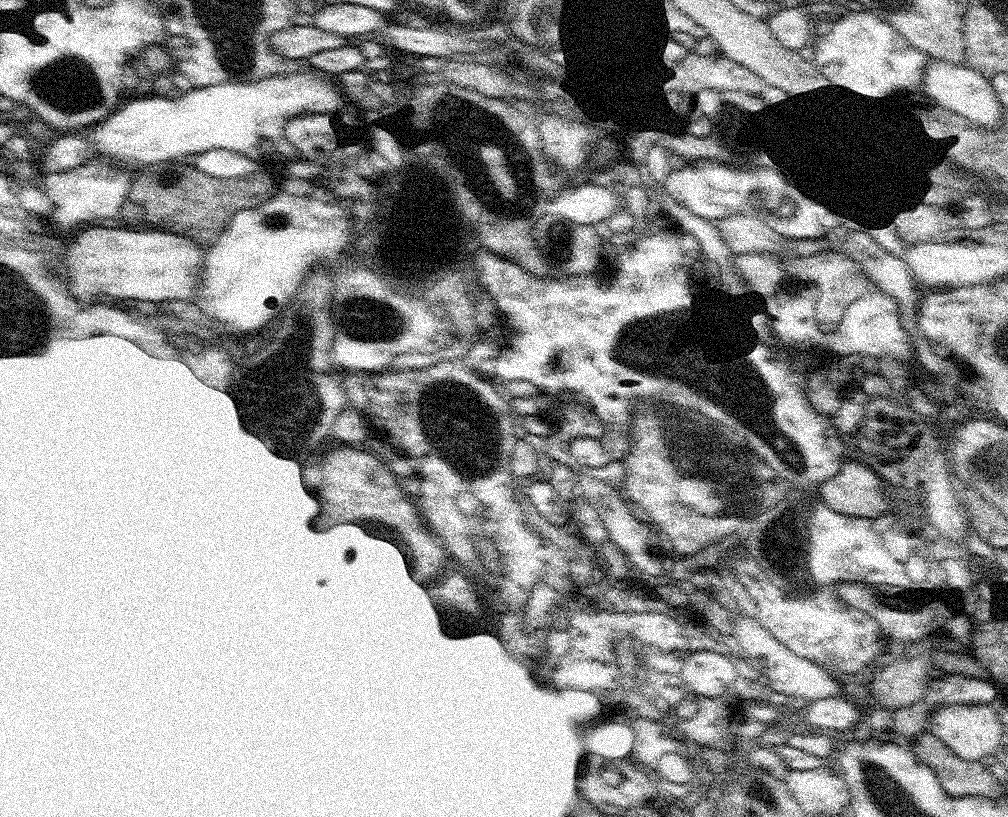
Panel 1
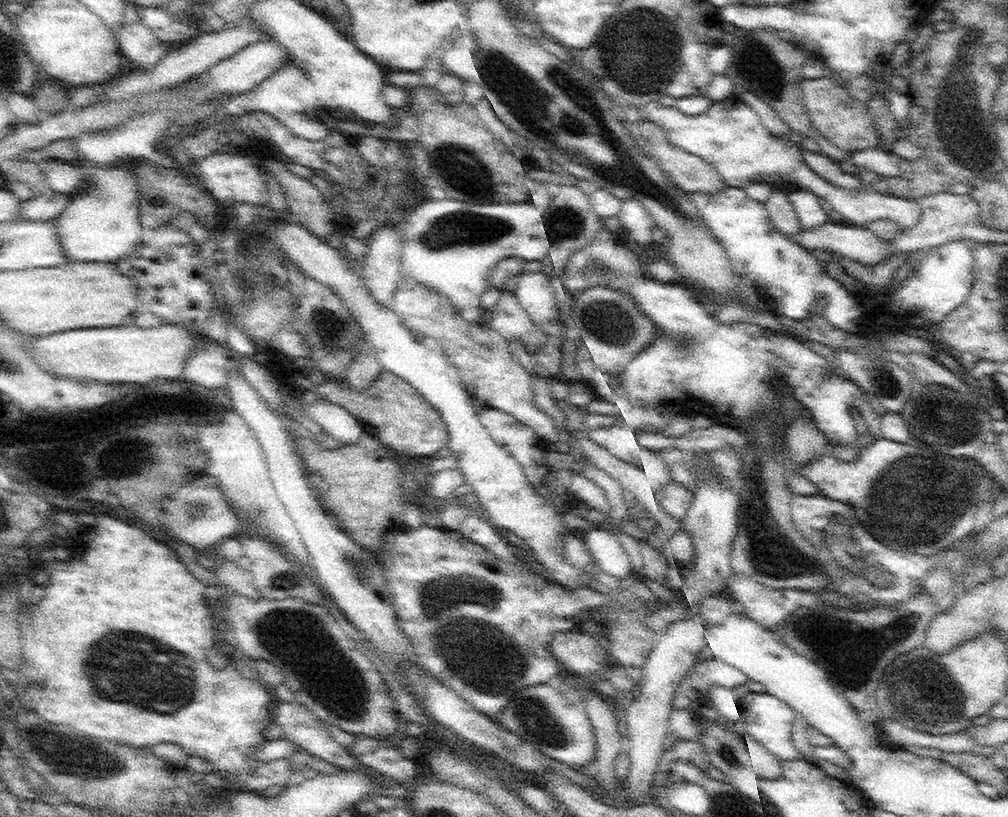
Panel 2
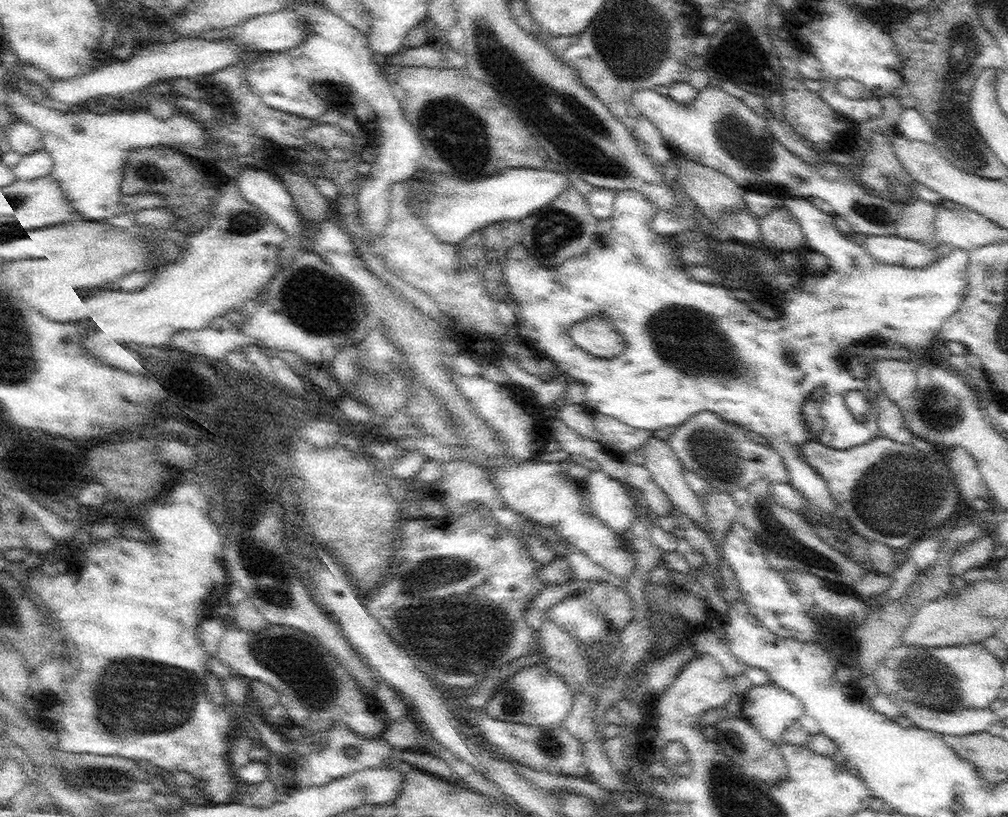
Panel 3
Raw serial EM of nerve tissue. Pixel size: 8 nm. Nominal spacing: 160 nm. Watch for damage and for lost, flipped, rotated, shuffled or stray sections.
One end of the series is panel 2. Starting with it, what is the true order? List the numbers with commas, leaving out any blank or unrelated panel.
2, 3, 1

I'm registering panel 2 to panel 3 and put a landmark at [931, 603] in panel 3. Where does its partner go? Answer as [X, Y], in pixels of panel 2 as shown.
[940, 611]

